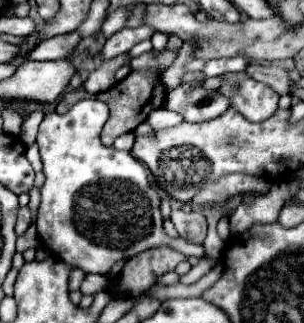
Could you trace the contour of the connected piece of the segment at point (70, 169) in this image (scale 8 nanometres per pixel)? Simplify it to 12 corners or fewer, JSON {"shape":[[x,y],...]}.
{"shape":[[106,103],[46,113],[38,235],[86,273],[170,239]]}

